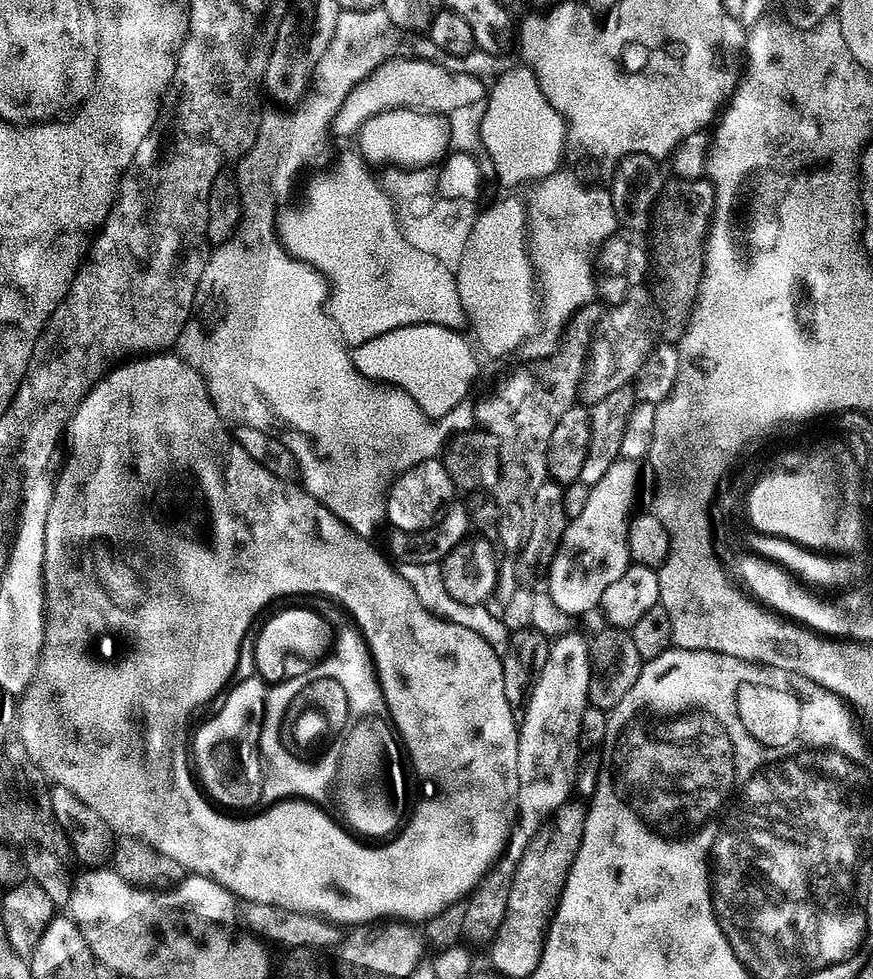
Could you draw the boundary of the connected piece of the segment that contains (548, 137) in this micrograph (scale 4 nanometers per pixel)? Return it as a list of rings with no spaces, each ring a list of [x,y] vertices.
[[[529,67],[504,73],[488,92],[480,123],[480,144],[491,171],[506,188],[526,180],[541,180],[561,167],[564,146],[568,142],[567,121],[542,94],[535,73]]]

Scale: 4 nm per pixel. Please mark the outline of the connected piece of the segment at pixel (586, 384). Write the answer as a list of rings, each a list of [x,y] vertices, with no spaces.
[[[621,302],[613,304],[605,316],[597,319],[592,334],[592,345],[588,348],[588,363],[584,366],[584,378],[580,386],[579,399],[585,405],[597,404],[606,394],[629,387],[636,375],[644,369],[644,363],[654,350],[652,328],[644,312],[636,304]]]

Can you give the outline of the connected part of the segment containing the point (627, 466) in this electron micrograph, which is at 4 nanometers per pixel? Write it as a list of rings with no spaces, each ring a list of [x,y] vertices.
[[[618,459],[610,470],[606,470],[606,478],[602,482],[591,485],[586,510],[578,518],[568,521],[568,527],[564,530],[564,538],[560,542],[560,549],[556,551],[556,557],[546,570],[548,576],[548,588],[546,595],[568,616],[579,618],[583,612],[596,612],[600,606],[600,599],[606,590],[630,567],[628,555],[628,534],[630,521],[633,519],[632,507],[636,504],[636,487],[640,484],[641,465],[634,460]]]

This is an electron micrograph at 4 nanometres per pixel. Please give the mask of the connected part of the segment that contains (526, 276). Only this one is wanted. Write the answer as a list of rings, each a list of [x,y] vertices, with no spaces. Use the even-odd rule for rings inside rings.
[[[504,198],[490,207],[487,205],[477,216],[456,271],[456,289],[460,306],[466,311],[464,319],[471,335],[480,332],[476,340],[484,340],[479,351],[482,353],[488,348],[483,354],[485,357],[489,352],[508,352],[512,344],[520,344],[520,336],[524,336],[524,332],[532,332],[532,312],[540,304],[535,269],[532,267],[527,243],[527,205],[521,199]]]

